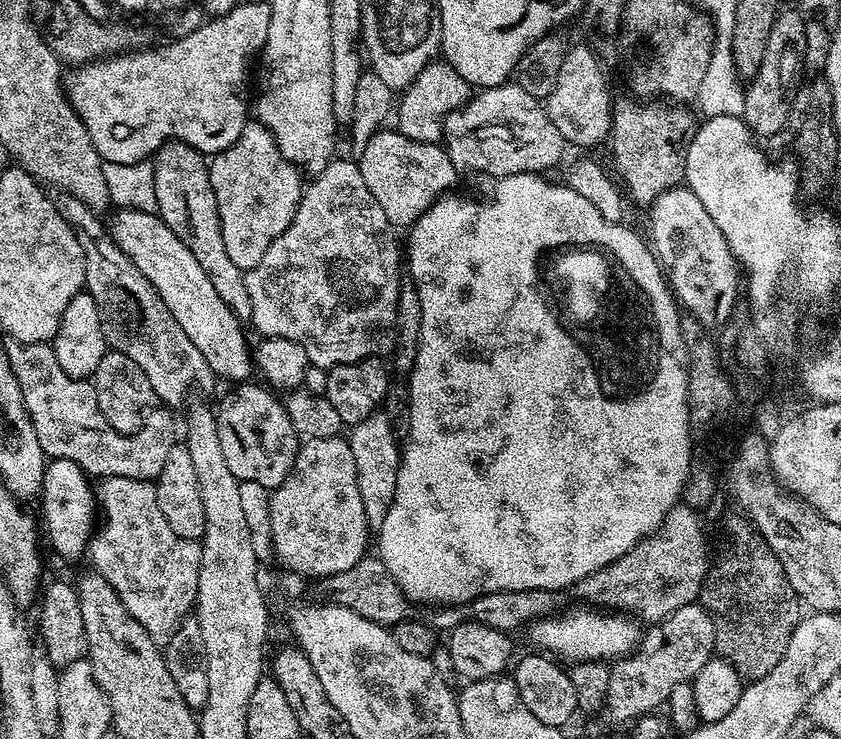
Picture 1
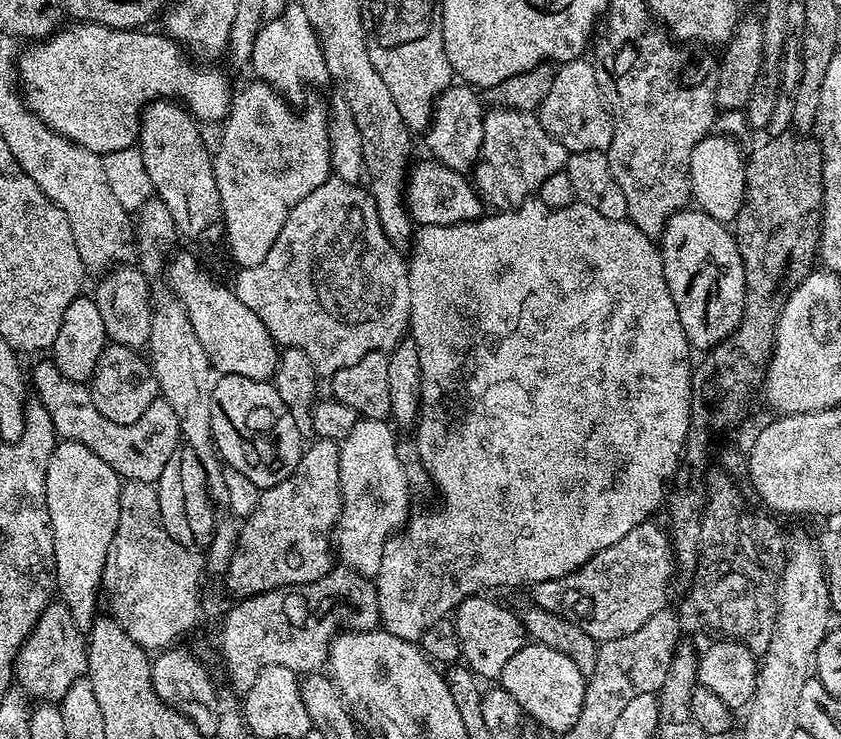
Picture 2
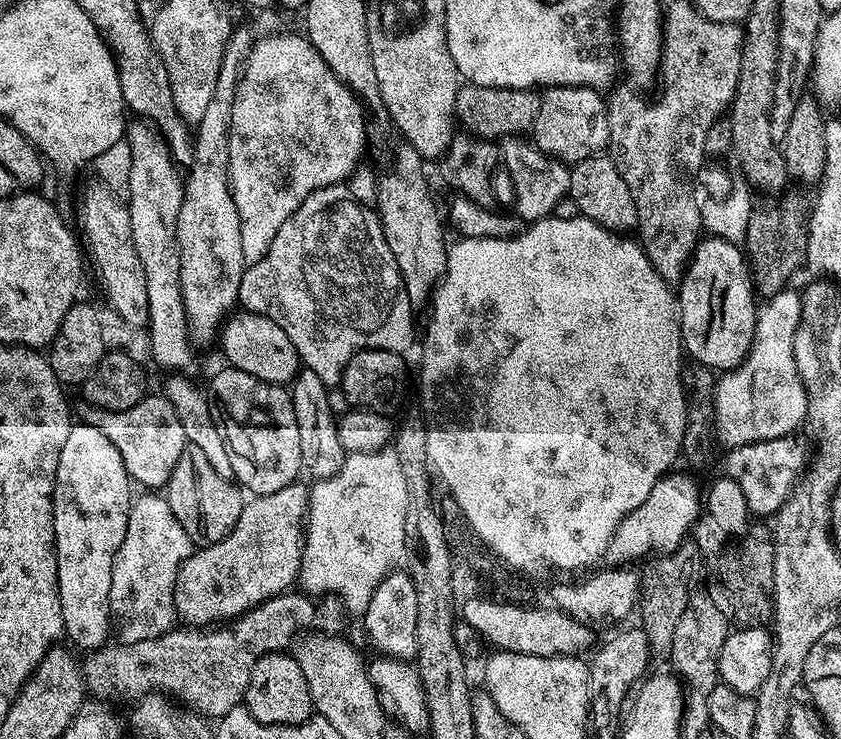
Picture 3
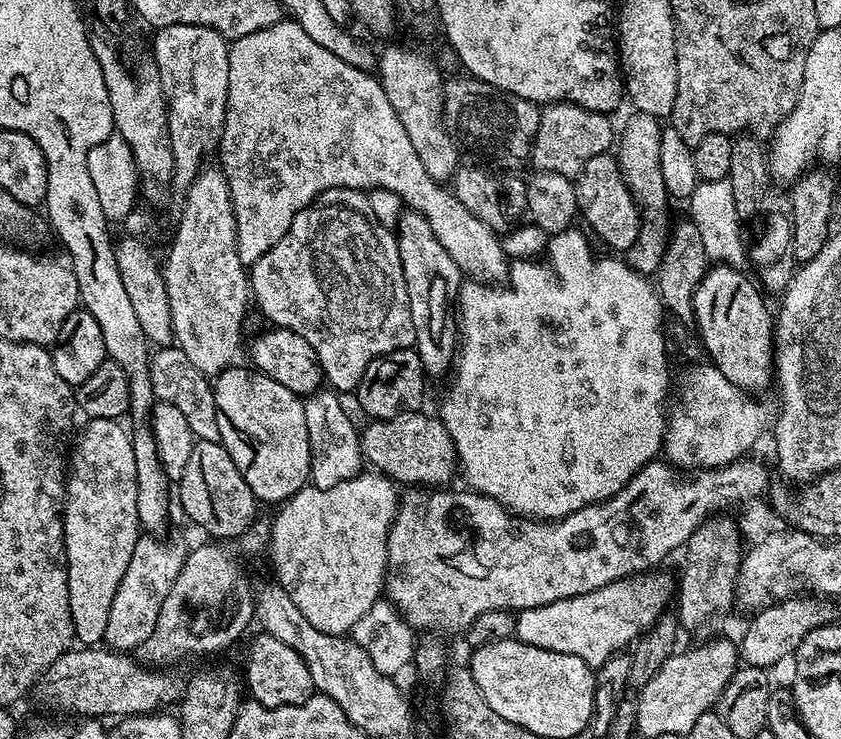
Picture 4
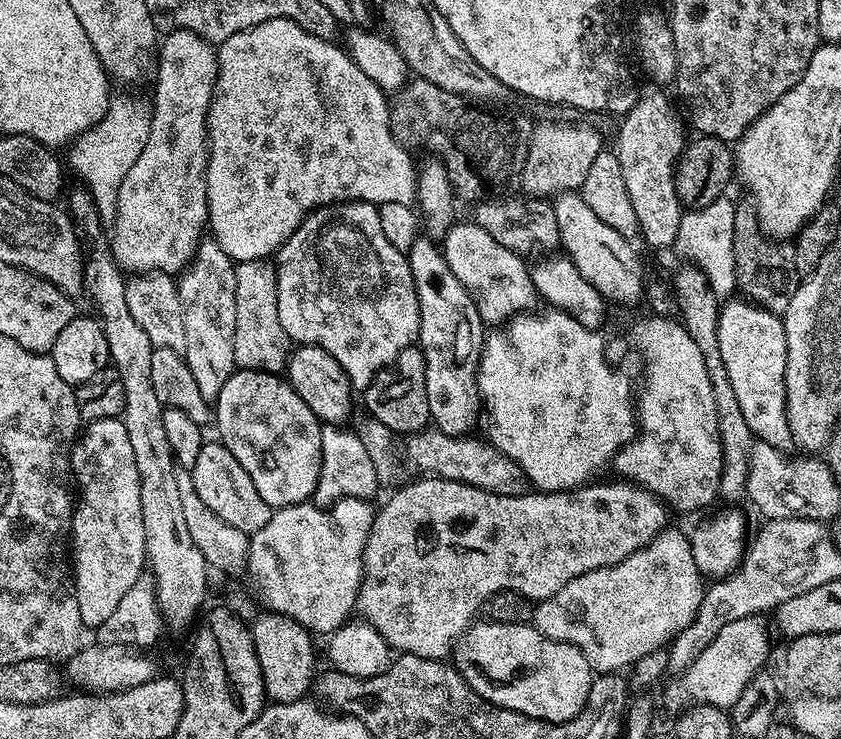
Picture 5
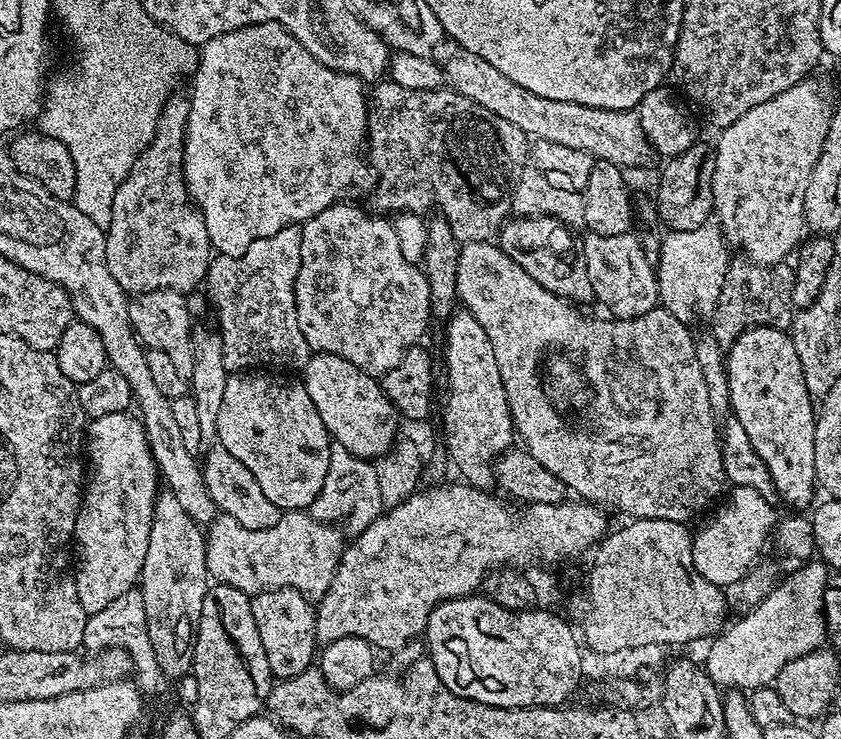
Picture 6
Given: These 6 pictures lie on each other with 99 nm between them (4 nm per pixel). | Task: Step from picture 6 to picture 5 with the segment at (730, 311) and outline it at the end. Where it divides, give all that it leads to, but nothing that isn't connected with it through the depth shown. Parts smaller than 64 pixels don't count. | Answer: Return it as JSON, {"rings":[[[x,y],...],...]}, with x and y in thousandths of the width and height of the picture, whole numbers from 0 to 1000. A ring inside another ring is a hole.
{"rings":[[[894,273],[875,276],[870,332],[873,333],[875,388],[879,399],[913,422],[930,425],[938,414],[942,395],[949,386],[943,332],[919,323],[908,314],[900,292],[898,275]]]}

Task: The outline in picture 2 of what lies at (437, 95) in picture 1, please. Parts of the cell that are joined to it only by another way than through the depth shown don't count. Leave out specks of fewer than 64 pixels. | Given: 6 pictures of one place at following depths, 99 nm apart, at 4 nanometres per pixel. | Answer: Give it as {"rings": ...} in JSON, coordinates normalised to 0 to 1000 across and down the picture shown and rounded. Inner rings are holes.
{"rings":[[[539,114],[532,119],[518,135],[514,166],[504,184],[510,210],[541,233],[558,234],[558,229],[570,221],[574,207],[578,152],[573,149],[576,141],[567,129],[570,126],[560,115]]]}

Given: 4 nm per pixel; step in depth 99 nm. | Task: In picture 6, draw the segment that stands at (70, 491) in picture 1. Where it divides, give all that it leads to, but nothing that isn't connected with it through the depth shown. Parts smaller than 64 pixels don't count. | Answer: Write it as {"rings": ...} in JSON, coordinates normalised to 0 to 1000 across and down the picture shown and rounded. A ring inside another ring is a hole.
{"rings":[[[151,556],[125,560],[122,566],[103,570],[102,654],[88,721],[89,740],[95,740],[95,765],[89,765],[88,778],[93,815],[98,815],[98,825],[106,835],[126,825],[131,815],[163,794],[166,773],[174,760],[174,739],[178,739],[178,706],[183,701],[183,685],[191,655],[185,621],[181,617],[176,589],[171,585],[165,562]]]}

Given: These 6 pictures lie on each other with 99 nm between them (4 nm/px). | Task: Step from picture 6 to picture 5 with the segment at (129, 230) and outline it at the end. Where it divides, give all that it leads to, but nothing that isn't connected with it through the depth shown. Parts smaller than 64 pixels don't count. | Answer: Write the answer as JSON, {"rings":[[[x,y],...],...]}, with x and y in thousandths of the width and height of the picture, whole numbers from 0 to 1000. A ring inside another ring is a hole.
{"rings":[[[210,38],[201,42],[200,49],[189,55],[188,81],[190,76],[190,88],[184,88],[183,103],[185,97],[185,126],[181,130],[178,139],[178,181],[174,187],[174,198],[169,198],[169,208],[164,208],[164,219],[155,225],[150,241],[145,241],[145,252],[140,252],[138,258],[138,291],[131,303],[131,329],[133,342],[139,357],[144,364],[153,369],[164,368],[199,368],[201,371],[214,371],[222,360],[228,356],[228,349],[233,336],[240,326],[238,313],[244,313],[247,302],[247,264],[245,263],[245,230],[247,229],[247,145],[252,142],[252,116],[257,111],[257,73],[258,66],[241,54],[235,46],[222,43],[220,38]]]}

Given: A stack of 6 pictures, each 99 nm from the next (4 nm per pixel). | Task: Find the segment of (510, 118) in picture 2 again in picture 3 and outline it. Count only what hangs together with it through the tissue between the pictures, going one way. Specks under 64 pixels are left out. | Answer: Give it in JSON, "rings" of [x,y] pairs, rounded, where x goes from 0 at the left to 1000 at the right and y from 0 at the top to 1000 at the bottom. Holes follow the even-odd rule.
{"rings":[[[618,181],[596,188],[592,199],[597,223],[609,242],[609,260],[614,264],[612,291],[623,300],[643,298],[655,291],[660,286],[659,277],[674,267],[679,229],[669,218],[652,211]]]}

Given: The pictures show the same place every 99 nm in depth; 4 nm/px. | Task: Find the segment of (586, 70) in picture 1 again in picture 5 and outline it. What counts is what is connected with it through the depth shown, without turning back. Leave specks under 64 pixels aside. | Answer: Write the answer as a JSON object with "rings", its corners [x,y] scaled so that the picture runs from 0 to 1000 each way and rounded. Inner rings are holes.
{"rings":[[[641,168],[633,175],[633,185],[628,188],[628,202],[625,203],[625,219],[616,245],[617,253],[627,264],[639,268],[660,268],[667,260],[684,260],[693,256],[697,246],[697,235],[702,231],[702,223],[706,221],[706,214],[716,203],[713,184],[704,173],[698,173],[694,168]]]}

